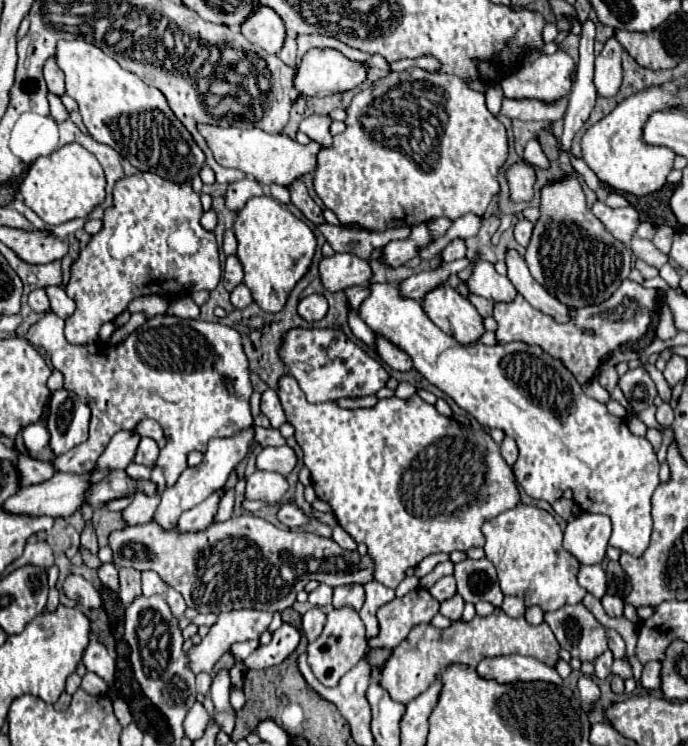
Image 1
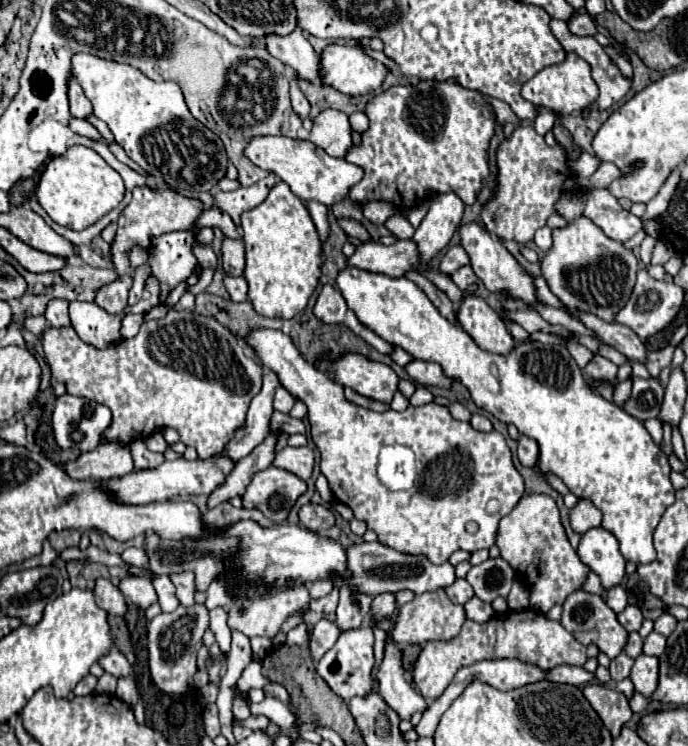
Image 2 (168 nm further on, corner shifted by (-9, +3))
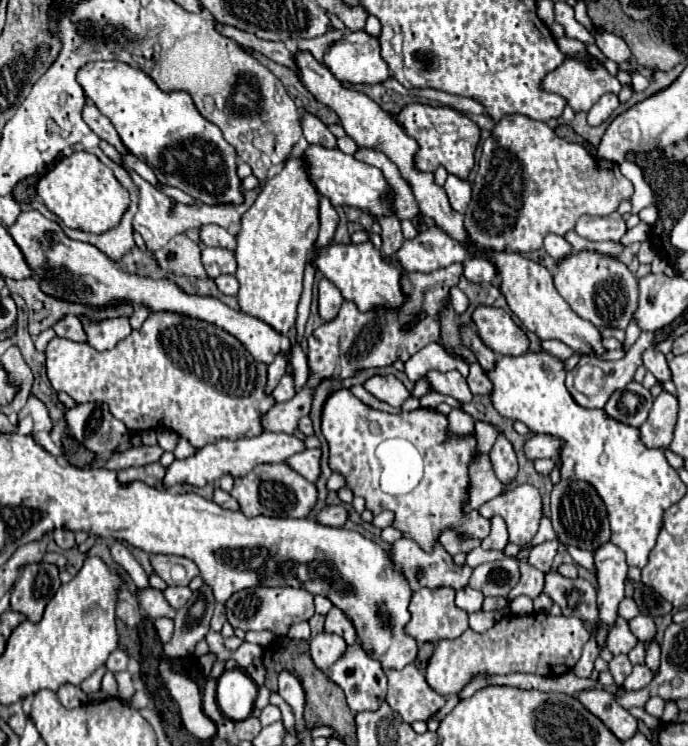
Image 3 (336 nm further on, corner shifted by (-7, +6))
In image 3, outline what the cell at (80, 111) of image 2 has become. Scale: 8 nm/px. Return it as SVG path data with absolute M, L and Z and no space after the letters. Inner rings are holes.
M87 100L87 104L85 104L83 118L85 118L85 122L89 124L89 128L91 128L101 140L105 140L105 142L109 142L111 146L115 146L121 154L129 154L129 150L123 146L117 130L113 128L113 124L107 120L107 116L103 116L103 114L95 108L95 104L91 104L91 100Z

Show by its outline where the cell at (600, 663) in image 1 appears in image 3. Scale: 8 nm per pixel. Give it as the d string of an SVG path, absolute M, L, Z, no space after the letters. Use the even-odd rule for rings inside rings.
M625 654L613 656L613 660L609 662L609 672L613 674L617 686L623 684L623 680L631 674L631 670L633 670L633 666L631 666L631 662L629 662L629 658Z

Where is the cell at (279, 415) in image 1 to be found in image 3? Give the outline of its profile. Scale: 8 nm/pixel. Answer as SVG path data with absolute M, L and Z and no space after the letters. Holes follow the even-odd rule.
M285 374L279 382L279 386L273 390L273 398L277 402L285 402L285 400L291 400L295 396L295 386L293 386L293 376L291 374Z

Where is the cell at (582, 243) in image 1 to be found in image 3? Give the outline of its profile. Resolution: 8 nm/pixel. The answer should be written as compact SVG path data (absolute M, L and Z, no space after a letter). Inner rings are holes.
M599 252L569 254L557 268L555 288L583 320L593 322L597 328L625 330L639 304L637 278L623 262Z

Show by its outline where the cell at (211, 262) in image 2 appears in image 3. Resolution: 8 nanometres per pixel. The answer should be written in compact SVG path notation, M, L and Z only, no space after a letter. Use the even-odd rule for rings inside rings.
M203 248L203 266L209 278L217 278L221 274L235 274L235 256L227 248Z

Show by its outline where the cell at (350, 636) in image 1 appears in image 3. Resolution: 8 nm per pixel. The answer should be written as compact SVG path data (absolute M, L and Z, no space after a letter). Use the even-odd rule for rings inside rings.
M359 642L355 646L349 646L345 656L335 662L329 678L343 688L353 714L365 710L375 712L385 702L385 672L377 660L365 654Z

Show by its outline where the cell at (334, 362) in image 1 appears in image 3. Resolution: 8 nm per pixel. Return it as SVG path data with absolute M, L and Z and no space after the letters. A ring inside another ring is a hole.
M373 376L371 380L365 382L365 388L379 400L401 408L401 404L409 398L409 390L399 382L395 376Z

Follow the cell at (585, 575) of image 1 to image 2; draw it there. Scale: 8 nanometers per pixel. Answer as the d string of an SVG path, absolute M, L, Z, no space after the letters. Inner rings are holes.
M621 585L611 587L611 589L607 591L607 595L605 595L605 601L607 601L607 605L609 605L615 613L619 613L619 611L625 609L625 605L627 605L627 593L625 593L625 589L623 589Z

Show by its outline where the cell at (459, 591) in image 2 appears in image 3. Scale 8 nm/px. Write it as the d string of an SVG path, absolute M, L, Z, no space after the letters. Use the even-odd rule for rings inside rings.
M465 586L465 588L457 590L457 598L455 598L457 606L459 606L461 610L469 612L469 614L479 612L481 606L483 606L483 600L485 600L485 596L483 596L479 590L473 590L471 586Z

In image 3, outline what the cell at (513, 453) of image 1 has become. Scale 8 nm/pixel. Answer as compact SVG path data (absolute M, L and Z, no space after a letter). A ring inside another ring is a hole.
M535 434L525 444L525 454L529 460L537 458L559 458L559 448L563 448L563 440L555 440L555 436Z

